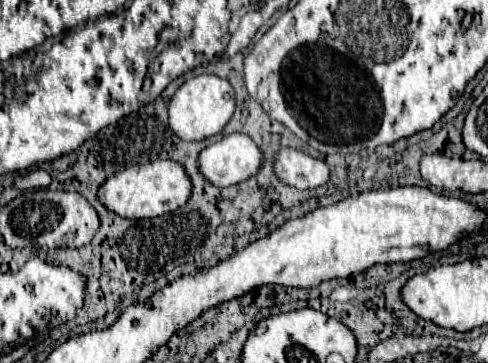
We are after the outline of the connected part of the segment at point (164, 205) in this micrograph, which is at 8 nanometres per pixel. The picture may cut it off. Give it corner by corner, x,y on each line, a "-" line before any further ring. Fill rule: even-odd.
157,159
145,165
135,165
129,167
111,179
107,179
101,185
99,199
103,205
129,219
147,219
147,217
159,217
169,211
175,211
177,207
183,207
191,195
193,183
185,171
185,167
173,159

